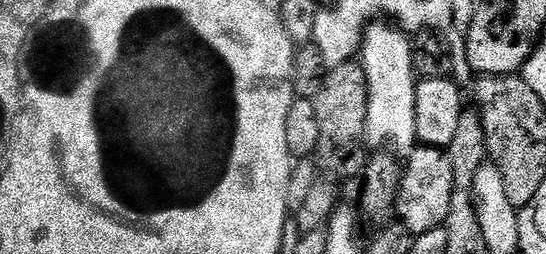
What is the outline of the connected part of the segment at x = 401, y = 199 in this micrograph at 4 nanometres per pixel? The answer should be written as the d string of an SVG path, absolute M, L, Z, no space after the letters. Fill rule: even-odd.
M417 145L412 148L407 159L402 167L395 214L398 222L406 225L409 235L415 237L447 224L450 205L456 192L456 174L452 158L442 147Z

